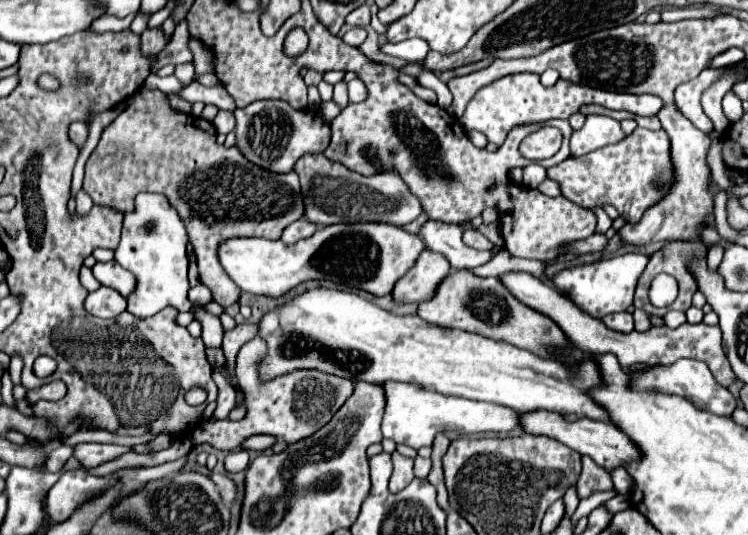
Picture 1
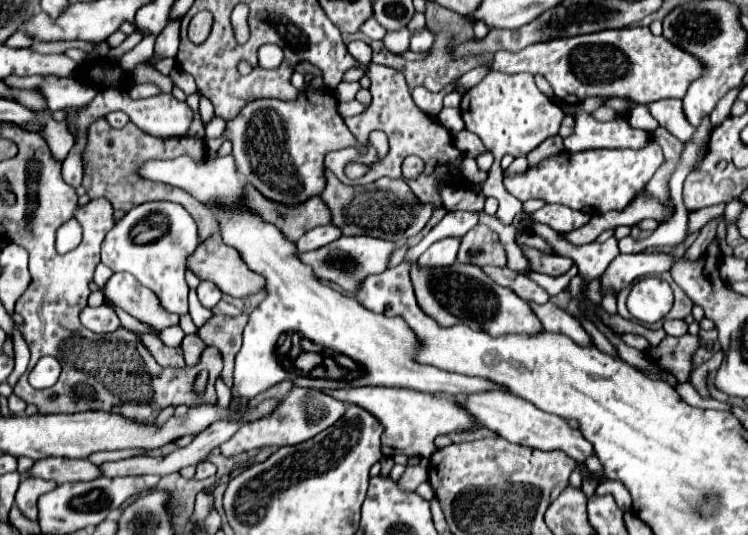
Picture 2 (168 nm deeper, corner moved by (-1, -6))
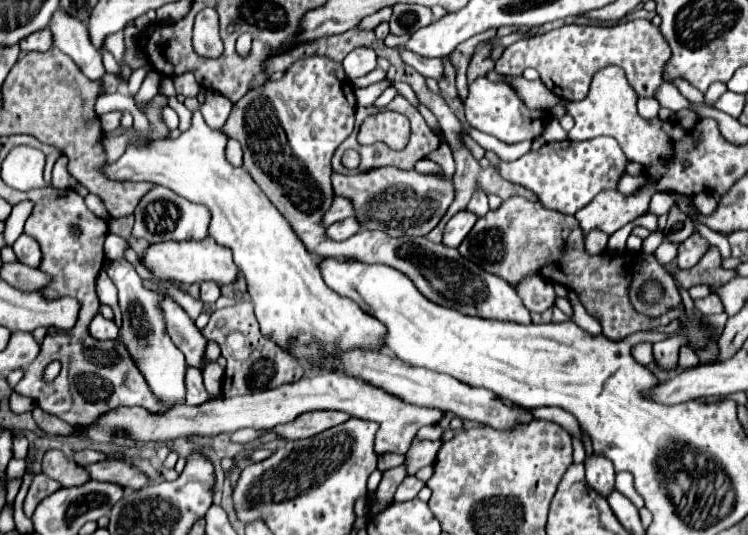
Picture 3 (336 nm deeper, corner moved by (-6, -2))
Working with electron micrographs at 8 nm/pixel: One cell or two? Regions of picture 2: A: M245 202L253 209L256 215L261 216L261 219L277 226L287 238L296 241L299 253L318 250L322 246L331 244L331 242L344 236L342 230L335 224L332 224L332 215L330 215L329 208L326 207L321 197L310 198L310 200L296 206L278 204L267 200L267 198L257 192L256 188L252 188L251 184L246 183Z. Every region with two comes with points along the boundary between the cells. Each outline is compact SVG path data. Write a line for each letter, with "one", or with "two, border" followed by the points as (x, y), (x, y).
A: two, border (331, 223), (324, 223), (313, 227), (296, 241)

